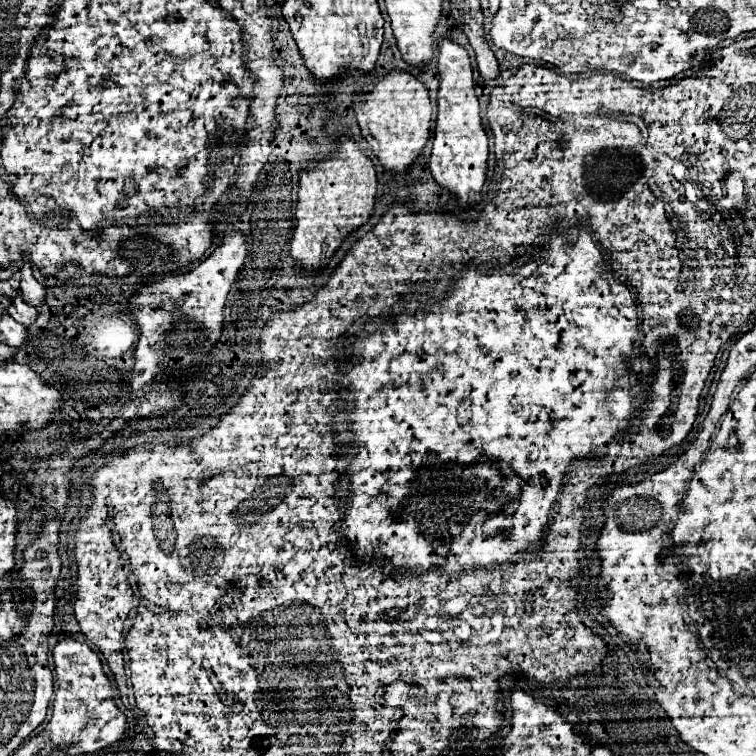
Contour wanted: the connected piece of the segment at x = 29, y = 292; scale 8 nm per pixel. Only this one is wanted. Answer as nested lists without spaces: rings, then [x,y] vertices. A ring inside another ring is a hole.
[[[23,277],[21,279],[21,297],[23,297],[23,301],[25,303],[29,303],[29,305],[33,305],[33,307],[37,307],[41,301],[43,301],[43,297],[41,297],[41,293],[43,293],[43,285],[39,283],[39,281],[35,281],[33,277]],[[41,291],[41,293],[39,293]]]

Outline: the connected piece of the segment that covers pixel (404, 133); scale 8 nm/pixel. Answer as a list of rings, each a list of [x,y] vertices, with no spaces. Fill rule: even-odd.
[[[401,69],[385,73],[371,91],[355,93],[353,111],[363,137],[385,169],[407,171],[415,157],[421,155],[431,129],[431,99],[427,87],[413,73]]]

